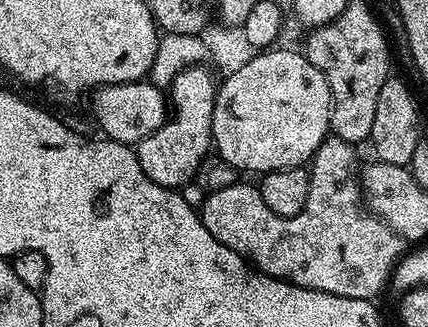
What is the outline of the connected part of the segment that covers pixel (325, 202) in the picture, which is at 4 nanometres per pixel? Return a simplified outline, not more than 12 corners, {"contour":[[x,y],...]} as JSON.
{"contour":[[356,146],[309,162],[309,199],[273,215],[258,184],[206,194],[229,251],[349,299],[388,288],[405,242],[365,208]]}

